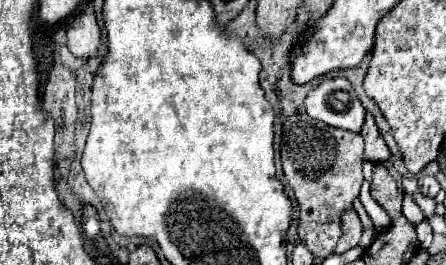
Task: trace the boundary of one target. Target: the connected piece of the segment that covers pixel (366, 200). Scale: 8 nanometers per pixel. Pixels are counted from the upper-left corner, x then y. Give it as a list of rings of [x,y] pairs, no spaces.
[[[368,181],[362,183],[360,199],[362,199],[362,205],[364,205],[366,213],[370,215],[372,223],[374,223],[374,229],[376,229],[376,231],[386,231],[388,225],[390,225],[390,217],[388,217],[388,213],[386,213],[382,207],[374,207],[376,203],[374,203],[372,197],[370,197],[370,183],[368,183]]]

